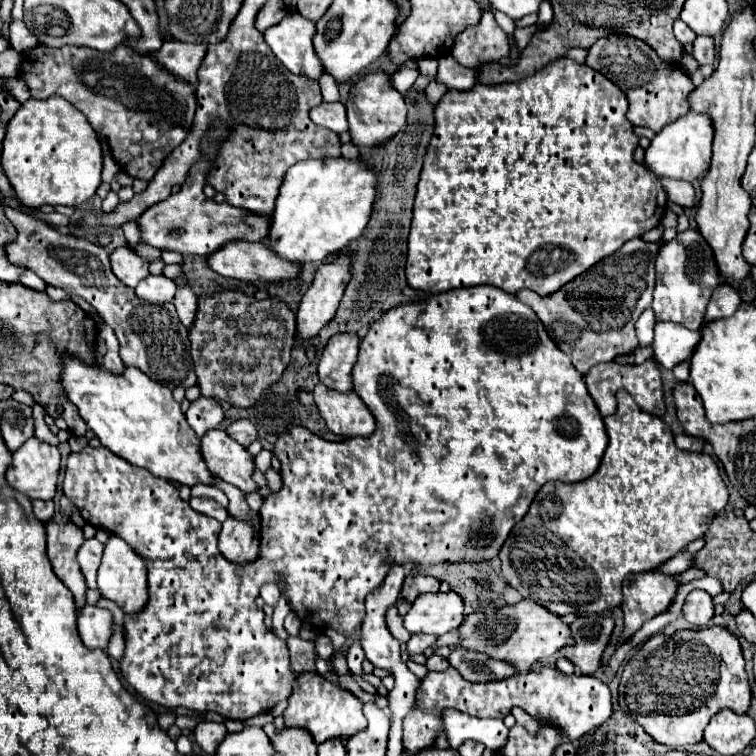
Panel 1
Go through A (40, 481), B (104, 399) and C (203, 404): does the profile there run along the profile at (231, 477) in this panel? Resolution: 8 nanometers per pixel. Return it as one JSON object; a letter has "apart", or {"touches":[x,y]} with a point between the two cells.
{"A":"apart","B":{"touches":[204,459]},"C":{"touches":[209,429]}}

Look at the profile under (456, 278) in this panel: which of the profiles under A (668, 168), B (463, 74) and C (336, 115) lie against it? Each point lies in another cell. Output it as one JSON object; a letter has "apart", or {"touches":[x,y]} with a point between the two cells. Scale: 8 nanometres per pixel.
{"A":{"touches":[652,172]},"B":{"touches":[463,90]},"C":"apart"}

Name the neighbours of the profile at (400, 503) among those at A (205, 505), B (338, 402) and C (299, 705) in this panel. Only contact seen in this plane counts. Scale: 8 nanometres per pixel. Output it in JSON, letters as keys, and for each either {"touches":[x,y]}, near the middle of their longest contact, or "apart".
{"A":{"touches":[203,513]},"B":{"touches":[371,413]},"C":{"touches":[293,687]}}

